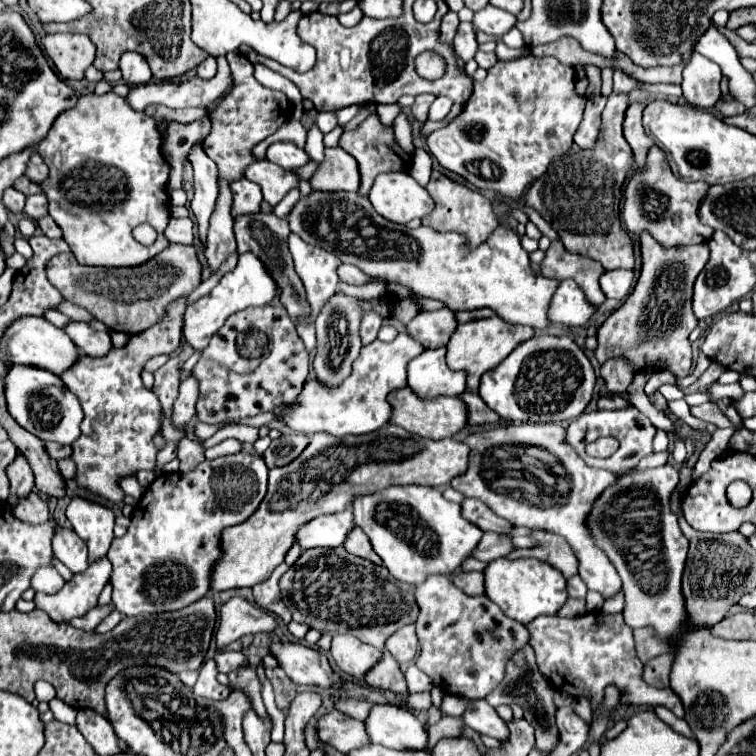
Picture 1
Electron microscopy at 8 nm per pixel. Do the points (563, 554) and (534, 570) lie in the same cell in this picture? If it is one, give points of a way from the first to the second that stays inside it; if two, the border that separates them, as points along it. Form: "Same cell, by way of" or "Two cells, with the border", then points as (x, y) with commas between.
Two cells, with the border (508, 556), (508, 558), (535, 558), (549, 563), (549, 565), (558, 569), (566, 580)

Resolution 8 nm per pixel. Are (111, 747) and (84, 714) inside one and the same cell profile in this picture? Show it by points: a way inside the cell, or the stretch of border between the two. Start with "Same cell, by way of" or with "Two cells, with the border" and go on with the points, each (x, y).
Same cell, by way of (84, 728)

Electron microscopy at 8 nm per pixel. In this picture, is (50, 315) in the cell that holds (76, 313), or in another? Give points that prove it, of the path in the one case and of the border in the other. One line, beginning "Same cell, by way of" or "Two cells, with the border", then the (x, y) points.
Two cells, with the border (55, 309), (56, 311), (65, 314), (73, 321)

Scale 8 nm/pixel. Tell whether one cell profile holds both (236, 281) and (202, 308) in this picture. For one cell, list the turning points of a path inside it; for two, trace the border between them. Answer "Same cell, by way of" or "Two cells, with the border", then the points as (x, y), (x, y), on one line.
Same cell, by way of (236, 293)

